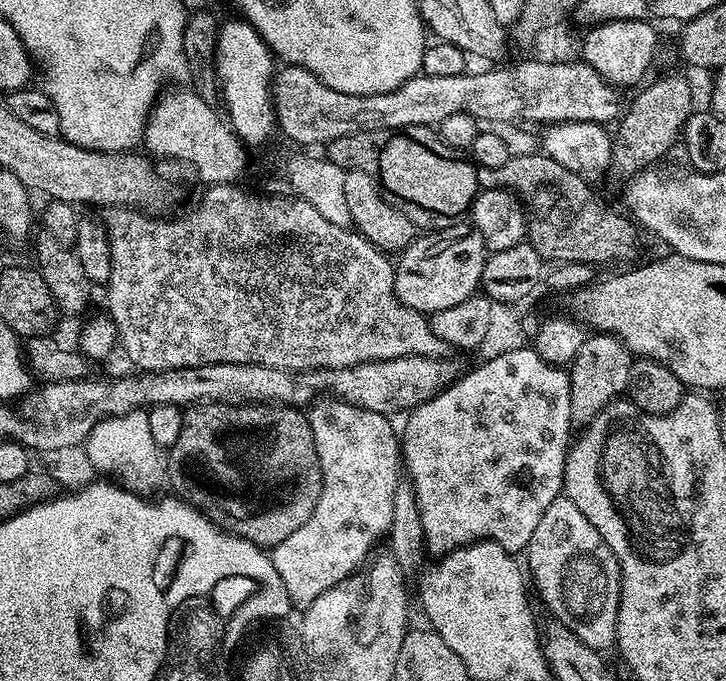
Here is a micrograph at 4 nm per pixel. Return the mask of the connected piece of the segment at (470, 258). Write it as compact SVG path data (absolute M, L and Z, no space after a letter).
M457 222L449 228L425 231L417 235L395 261L396 297L425 314L458 306L458 302L466 302L466 298L477 295L482 266L489 255L482 234L471 223Z

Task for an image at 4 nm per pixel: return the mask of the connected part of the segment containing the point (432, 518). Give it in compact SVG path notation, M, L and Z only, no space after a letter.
M532 346L510 350L508 353L499 354L496 358L478 364L473 372L465 371L436 396L431 396L424 403L417 404L411 409L407 413L408 421L404 424L404 432L402 428L402 464L417 496L418 514L421 516L424 531L424 546L429 553L447 554L459 548L461 544L474 544L478 540L492 540L507 552L523 553L528 547L535 528L538 527L538 522L542 519L542 514L546 514L546 506L550 506L550 502L554 502L562 495L564 463L570 447L568 430L574 426L570 410L570 378L567 371L559 364L551 364L543 360Z

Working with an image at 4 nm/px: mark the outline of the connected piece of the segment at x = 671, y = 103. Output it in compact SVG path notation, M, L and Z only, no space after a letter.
M664 76L653 84L645 83L632 105L623 109L612 136L611 175L631 178L642 168L655 165L659 156L664 156L672 147L677 147L678 137L684 124L694 114L692 88L684 76Z

